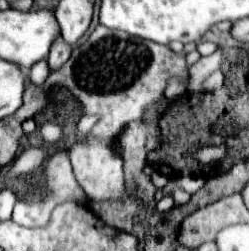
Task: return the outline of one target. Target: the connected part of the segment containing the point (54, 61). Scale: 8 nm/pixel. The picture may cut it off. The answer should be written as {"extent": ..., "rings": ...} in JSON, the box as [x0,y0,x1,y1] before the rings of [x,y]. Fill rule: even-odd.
{"extent":[48,37,70,71],"rings":[[[58,37],[58,41],[54,43],[54,49],[50,49],[50,55],[48,55],[48,65],[50,65],[50,71],[56,71],[60,69],[68,59],[70,59],[70,45],[66,45],[62,41],[62,37]]]}

